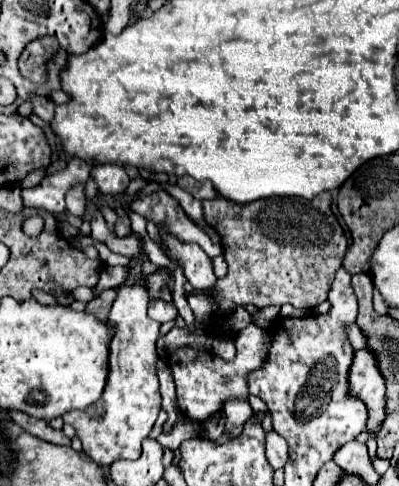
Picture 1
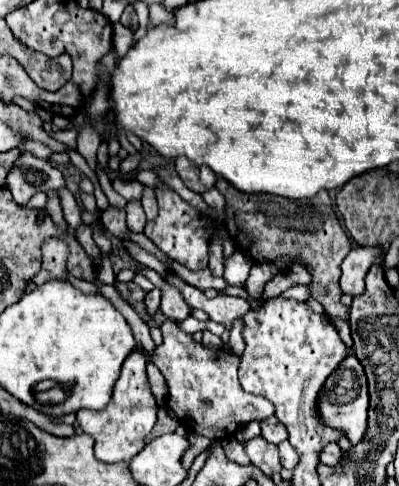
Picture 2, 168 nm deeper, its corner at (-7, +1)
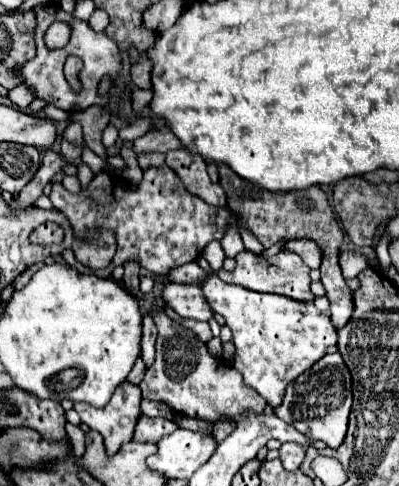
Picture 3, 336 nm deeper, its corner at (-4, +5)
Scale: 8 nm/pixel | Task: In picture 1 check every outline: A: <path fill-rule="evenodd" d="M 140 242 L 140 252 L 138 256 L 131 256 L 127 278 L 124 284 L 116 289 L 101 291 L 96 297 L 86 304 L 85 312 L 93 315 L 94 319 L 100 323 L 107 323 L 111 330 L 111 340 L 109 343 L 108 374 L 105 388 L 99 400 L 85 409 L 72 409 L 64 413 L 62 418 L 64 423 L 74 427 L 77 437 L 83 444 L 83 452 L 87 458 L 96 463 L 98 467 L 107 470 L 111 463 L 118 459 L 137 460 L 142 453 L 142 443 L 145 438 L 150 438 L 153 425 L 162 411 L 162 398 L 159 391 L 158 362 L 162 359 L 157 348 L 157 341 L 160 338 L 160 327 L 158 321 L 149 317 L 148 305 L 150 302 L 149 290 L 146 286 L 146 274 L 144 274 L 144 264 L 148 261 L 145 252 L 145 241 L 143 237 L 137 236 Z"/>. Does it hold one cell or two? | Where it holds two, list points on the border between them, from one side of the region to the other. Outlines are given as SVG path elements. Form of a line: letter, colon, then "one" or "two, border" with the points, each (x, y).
A: two, border (116, 289), (115, 297), (108, 312), (107, 322)

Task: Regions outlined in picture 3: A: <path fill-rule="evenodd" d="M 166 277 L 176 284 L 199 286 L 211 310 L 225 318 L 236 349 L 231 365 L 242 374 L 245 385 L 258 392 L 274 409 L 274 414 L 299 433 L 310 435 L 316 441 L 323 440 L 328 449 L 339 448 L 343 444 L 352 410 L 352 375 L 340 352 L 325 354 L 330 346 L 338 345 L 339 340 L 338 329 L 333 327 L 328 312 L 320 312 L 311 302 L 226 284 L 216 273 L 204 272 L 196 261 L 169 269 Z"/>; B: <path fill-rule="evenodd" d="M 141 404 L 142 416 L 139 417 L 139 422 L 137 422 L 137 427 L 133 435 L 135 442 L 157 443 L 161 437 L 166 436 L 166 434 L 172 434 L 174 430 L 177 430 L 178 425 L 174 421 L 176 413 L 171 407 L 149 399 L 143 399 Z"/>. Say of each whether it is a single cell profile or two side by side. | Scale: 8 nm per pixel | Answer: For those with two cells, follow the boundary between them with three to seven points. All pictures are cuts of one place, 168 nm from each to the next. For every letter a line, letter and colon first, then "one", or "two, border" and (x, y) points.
A: two, border (325, 355), (313, 363), (287, 387), (282, 397), (282, 402), (274, 409)
B: two, border (142, 414), (161, 416), (173, 420)

